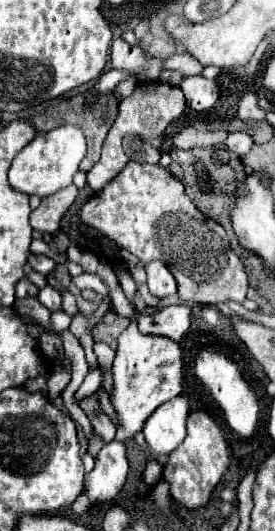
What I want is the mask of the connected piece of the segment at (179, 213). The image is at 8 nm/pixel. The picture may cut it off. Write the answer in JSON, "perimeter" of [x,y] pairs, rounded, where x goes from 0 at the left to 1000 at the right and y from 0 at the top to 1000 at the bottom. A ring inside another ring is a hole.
{"perimeter":[[[469,305],[396,350],[382,350],[360,365],[345,365],[302,392],[295,392],[295,414],[360,433],[367,441],[396,444],[440,471],[476,475],[505,486],[505,493],[542,497],[556,490],[593,493],[622,516],[644,527],[644,554],[665,569],[716,569],[738,576],[782,576],[811,573],[825,565],[884,569],[898,561],[905,531],[898,531],[898,508],[876,493],[876,486],[847,475],[833,463],[825,437],[804,422],[775,418],[745,403],[731,403],[695,373],[673,365],[665,347],[600,316],[549,313],[549,309],[505,309]]]}

